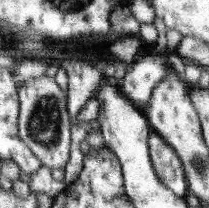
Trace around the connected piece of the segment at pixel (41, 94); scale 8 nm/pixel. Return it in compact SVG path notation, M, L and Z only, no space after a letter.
M46 75L25 81L18 87L20 100L19 137L29 146L43 167L51 170L64 169L71 147L71 121L66 108L65 92L53 77Z

